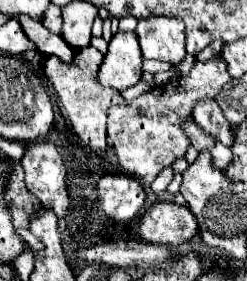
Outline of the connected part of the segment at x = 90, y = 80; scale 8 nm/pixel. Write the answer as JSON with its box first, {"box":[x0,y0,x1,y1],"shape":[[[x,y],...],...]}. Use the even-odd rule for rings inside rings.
{"box":[46,47,126,151],"shape":[[[86,47],[80,49],[74,57],[74,61],[70,65],[66,65],[64,61],[58,61],[58,57],[48,57],[46,61],[46,75],[50,79],[50,83],[54,85],[68,117],[72,123],[74,133],[94,151],[104,151],[108,147],[108,137],[106,137],[106,117],[108,117],[108,109],[110,105],[120,105],[126,103],[126,99],[122,97],[120,91],[110,89],[110,87],[102,87],[98,81],[98,69],[104,61],[104,55],[94,49],[94,47]]]}

